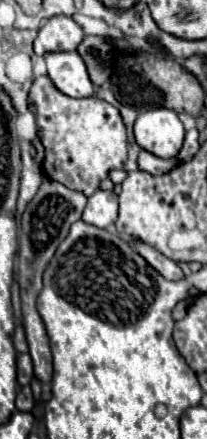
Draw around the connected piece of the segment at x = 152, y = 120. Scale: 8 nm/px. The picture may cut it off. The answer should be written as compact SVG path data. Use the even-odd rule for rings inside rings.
M164 107L150 109L138 115L134 123L134 137L144 151L162 159L172 159L184 143L184 125L176 111Z

